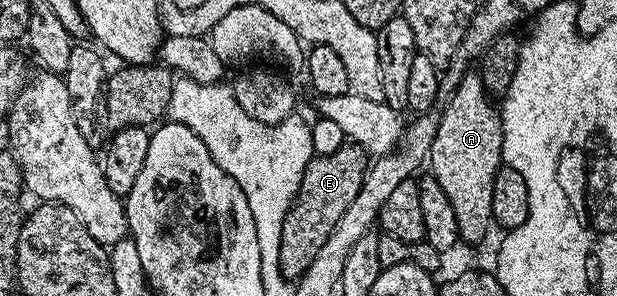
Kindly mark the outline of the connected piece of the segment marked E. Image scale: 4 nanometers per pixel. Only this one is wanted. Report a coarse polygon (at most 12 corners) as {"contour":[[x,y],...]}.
{"contour":[[370,155],[313,157],[282,226],[280,267],[297,280],[363,188]]}

